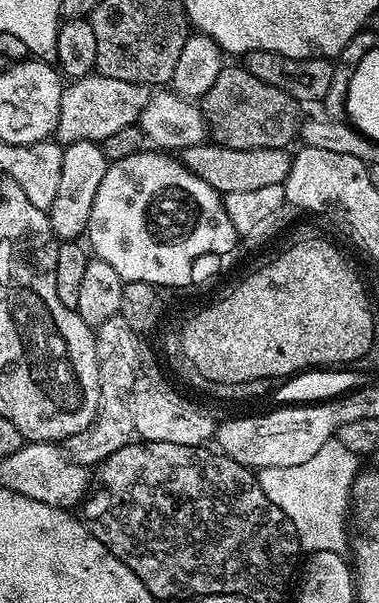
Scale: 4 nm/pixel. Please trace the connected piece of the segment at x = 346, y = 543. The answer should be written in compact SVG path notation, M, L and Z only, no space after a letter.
M334 438L309 458L307 462L298 462L298 466L270 466L259 469L258 479L262 494L290 518L290 522L296 531L296 537L300 539L300 547L305 553L313 552L339 552L347 553L350 548L350 505L352 504L352 487L356 481L362 464L357 455L342 446Z

